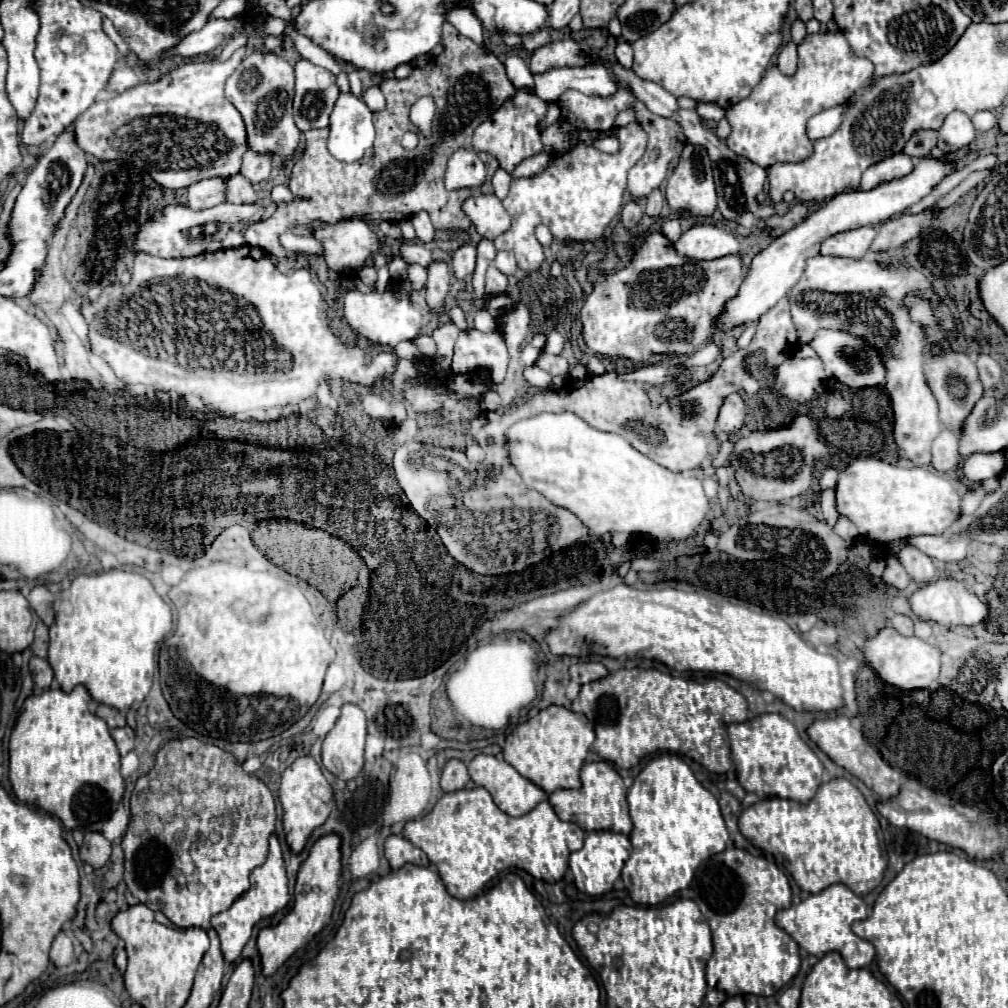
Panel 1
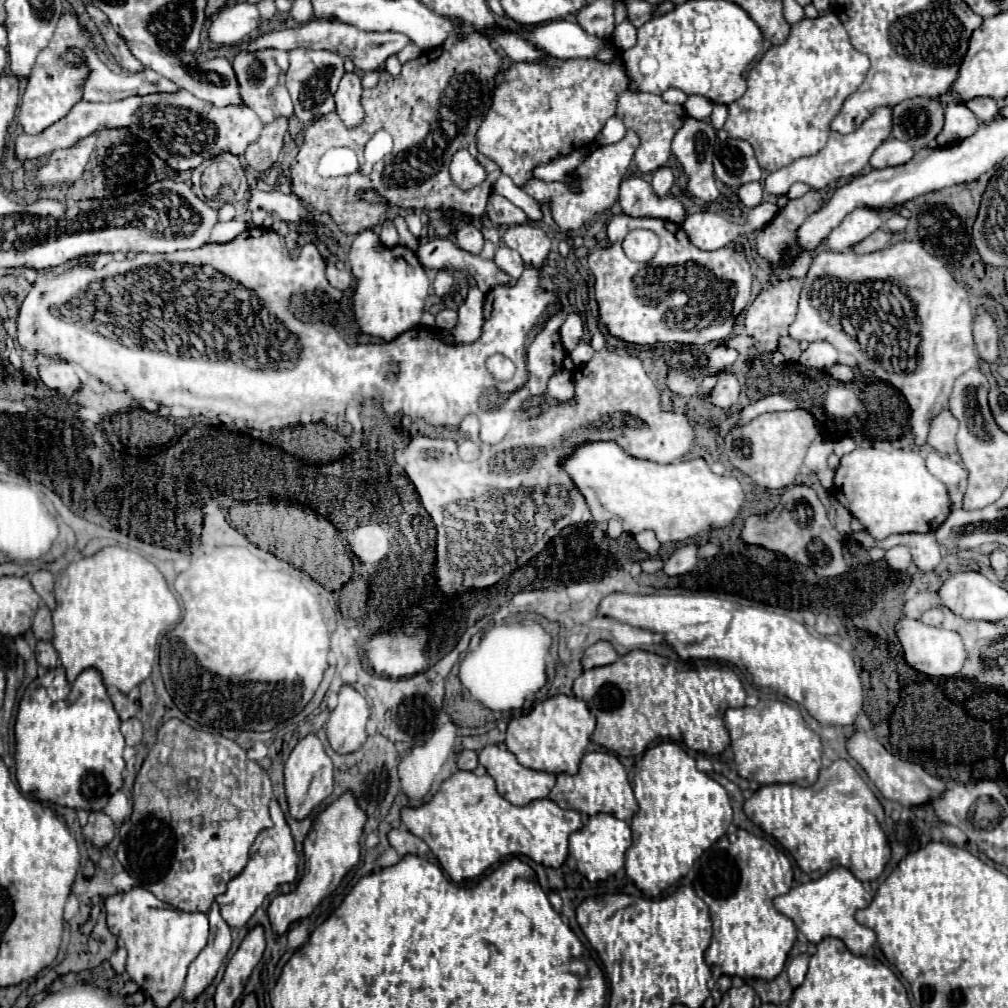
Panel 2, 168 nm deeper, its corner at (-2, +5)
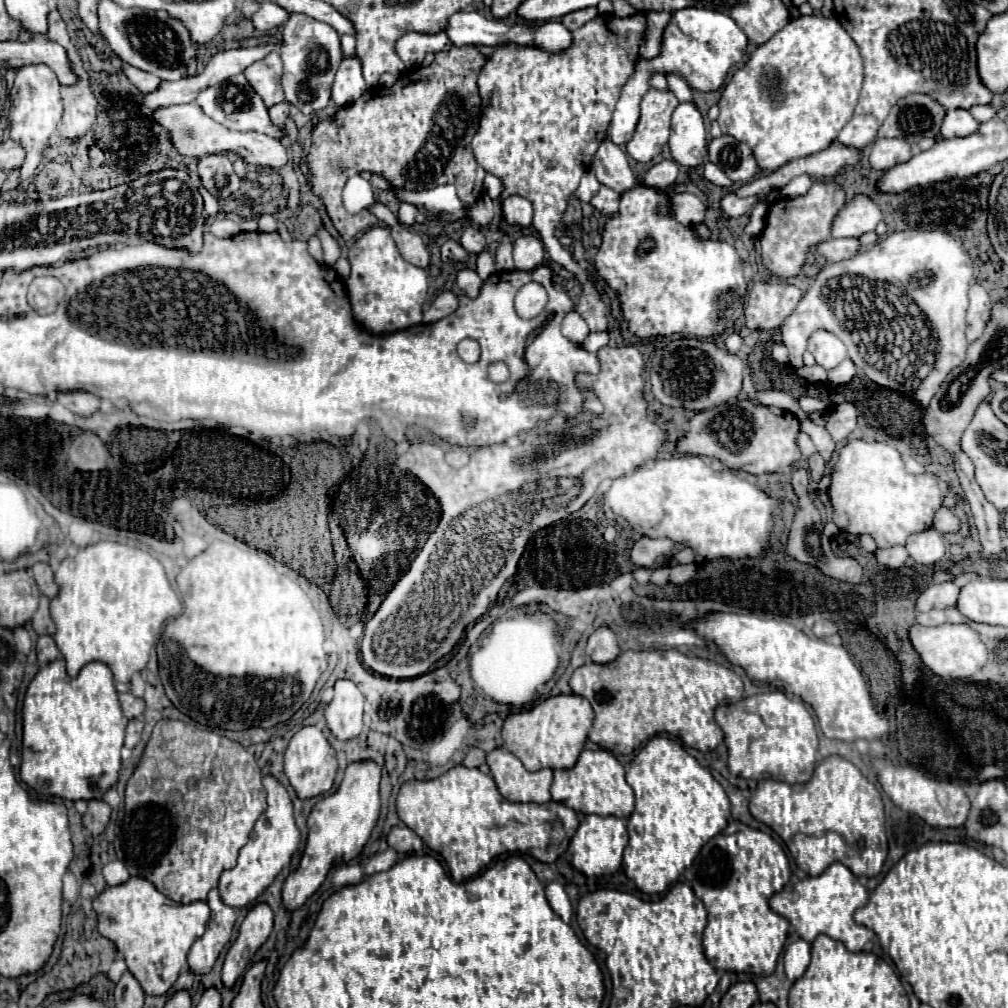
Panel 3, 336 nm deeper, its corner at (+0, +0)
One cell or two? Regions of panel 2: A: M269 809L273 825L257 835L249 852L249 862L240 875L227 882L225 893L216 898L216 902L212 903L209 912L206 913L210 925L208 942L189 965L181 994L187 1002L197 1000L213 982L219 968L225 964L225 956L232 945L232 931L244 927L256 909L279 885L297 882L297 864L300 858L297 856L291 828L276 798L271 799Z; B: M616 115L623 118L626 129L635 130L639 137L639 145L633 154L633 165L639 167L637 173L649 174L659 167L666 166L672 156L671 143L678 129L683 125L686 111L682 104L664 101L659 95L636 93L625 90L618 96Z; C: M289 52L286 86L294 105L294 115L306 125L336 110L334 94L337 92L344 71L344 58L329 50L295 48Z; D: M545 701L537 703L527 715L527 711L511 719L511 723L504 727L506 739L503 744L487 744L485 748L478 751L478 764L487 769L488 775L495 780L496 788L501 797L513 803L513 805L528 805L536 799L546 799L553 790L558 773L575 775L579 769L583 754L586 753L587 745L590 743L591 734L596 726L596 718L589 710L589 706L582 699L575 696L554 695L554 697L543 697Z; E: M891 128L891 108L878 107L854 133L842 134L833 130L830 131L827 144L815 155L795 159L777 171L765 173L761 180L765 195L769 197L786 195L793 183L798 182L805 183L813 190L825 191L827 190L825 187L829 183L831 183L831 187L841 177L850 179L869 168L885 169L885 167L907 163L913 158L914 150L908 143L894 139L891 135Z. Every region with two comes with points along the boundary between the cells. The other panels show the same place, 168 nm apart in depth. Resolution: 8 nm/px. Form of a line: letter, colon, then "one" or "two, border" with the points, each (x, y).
A: two, border (216, 902), (222, 918), (232, 930)
B: one
C: one
D: two, border (503, 743), (520, 763), (535, 770), (545, 770), (556, 775)
E: two, border (891, 136), (870, 155), (867, 164), (869, 167)

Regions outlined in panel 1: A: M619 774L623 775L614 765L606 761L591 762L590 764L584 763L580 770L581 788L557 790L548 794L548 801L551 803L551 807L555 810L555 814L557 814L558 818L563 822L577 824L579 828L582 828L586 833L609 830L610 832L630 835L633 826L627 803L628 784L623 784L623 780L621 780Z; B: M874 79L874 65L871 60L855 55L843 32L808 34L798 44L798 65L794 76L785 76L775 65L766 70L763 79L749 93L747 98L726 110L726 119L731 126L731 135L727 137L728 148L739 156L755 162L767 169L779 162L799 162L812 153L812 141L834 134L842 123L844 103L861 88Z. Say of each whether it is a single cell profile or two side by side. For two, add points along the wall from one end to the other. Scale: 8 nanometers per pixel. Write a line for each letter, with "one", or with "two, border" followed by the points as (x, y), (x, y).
A: one
B: two, border (843, 105), (840, 104), (822, 109), (806, 122), (805, 133), (811, 141)

